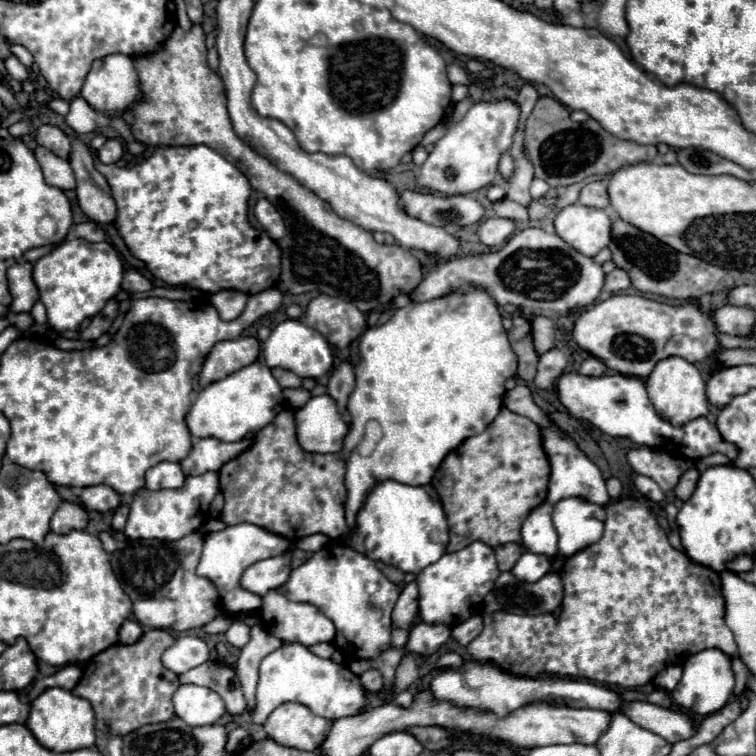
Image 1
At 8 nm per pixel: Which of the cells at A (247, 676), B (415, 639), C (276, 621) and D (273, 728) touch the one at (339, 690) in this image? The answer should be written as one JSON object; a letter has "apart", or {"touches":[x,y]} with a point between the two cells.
{"A":{"touches":[258,674]},"B":"apart","C":{"touches":[296,642]},"D":{"touches":[303,705]}}

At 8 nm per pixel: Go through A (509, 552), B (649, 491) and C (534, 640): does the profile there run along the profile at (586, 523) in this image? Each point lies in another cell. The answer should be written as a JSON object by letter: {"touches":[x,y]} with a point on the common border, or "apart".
{"A":"apart","B":"apart","C":{"touches":[596,541]}}

